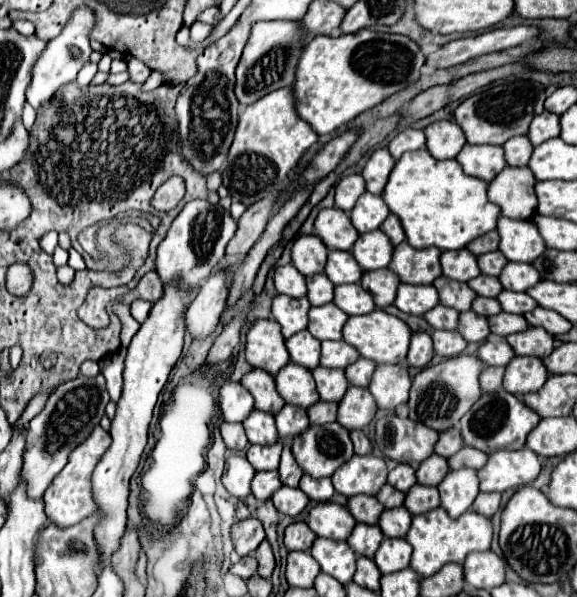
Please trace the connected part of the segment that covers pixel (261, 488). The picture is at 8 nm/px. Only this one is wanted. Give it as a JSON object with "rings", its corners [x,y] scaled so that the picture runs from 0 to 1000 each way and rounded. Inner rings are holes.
{"rings":[[[478,789],[444,792],[444,799],[440,799],[440,806],[437,806],[437,826],[440,826],[440,832],[451,836],[451,839],[468,836],[471,826],[482,822],[485,816],[489,816],[489,809],[485,809]]]}

